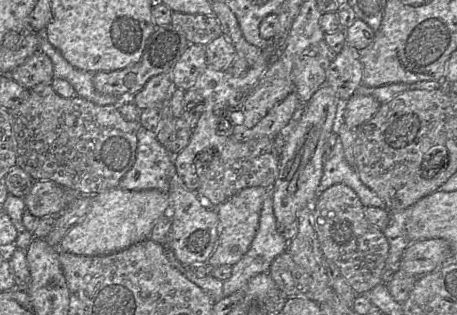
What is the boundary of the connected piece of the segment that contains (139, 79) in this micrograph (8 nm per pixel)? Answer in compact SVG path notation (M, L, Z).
M171 23L157 26L147 39L142 56L137 63L120 70L95 73L92 79L94 88L102 94L131 99L150 78L170 72L189 44L185 34L178 31Z

